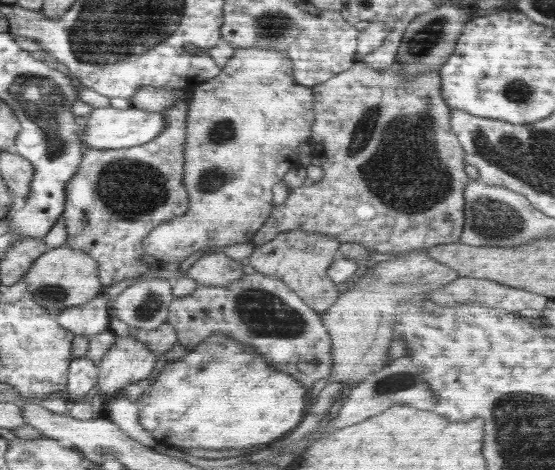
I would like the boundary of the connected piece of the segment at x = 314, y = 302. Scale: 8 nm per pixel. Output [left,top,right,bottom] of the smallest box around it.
[248,229,342,315]

